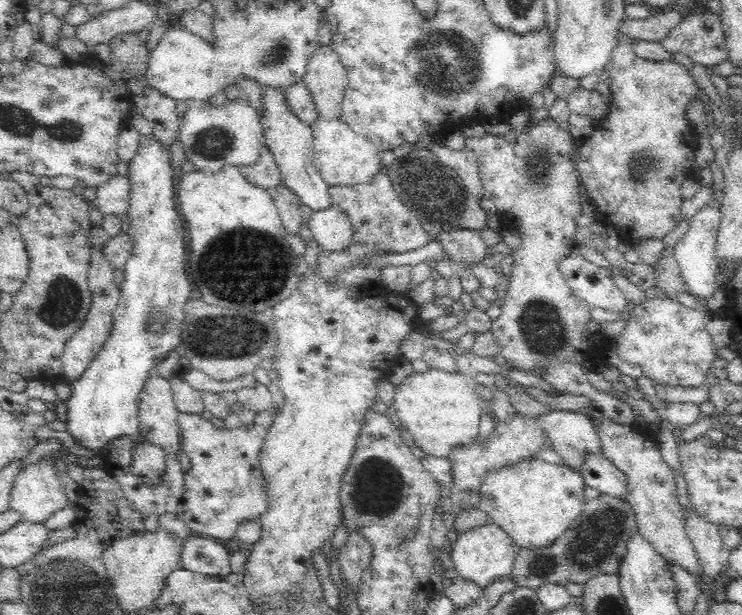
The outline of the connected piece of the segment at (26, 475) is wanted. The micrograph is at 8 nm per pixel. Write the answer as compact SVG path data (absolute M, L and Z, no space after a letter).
M45 457L38 462L27 466L21 470L15 478L15 483L11 488L9 498L9 510L15 512L22 522L30 524L43 524L55 512L68 506L64 485L58 471L54 467L54 457Z

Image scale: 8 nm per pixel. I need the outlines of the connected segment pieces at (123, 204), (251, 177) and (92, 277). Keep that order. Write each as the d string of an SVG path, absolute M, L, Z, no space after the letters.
M113 176L96 188L95 200L88 203L91 206L96 206L102 216L108 213L121 216L126 214L129 206L130 188L127 176Z
M265 146L260 150L260 157L256 164L237 165L244 178L258 187L266 189L275 187L281 182L281 172L273 160L273 154Z
M90 248L90 255L88 285L92 293L93 302L86 321L66 341L61 356L61 362L63 363L61 377L68 379L69 384L79 380L80 375L84 374L86 368L94 362L94 358L102 350L102 346L106 344L106 340L108 340L108 336L110 336L113 328L113 315L121 297L121 288L114 282L116 269L105 258L103 250L100 250L100 248Z

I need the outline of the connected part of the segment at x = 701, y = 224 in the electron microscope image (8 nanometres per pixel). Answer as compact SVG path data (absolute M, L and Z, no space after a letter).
M722 192L718 194L718 200L712 206L702 208L689 222L689 228L682 236L681 240L676 241L674 248L674 259L680 267L680 277L684 283L685 292L690 301L710 300L718 292L716 284L716 274L720 268L720 261L717 258L717 245L719 244L718 228L721 222L721 211L718 203L722 202Z

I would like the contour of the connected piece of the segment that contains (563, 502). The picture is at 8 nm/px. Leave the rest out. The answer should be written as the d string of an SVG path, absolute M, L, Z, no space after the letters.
M541 459L524 460L483 476L478 508L488 513L490 522L500 526L518 548L543 548L562 537L584 510L584 485L584 477L579 471Z

